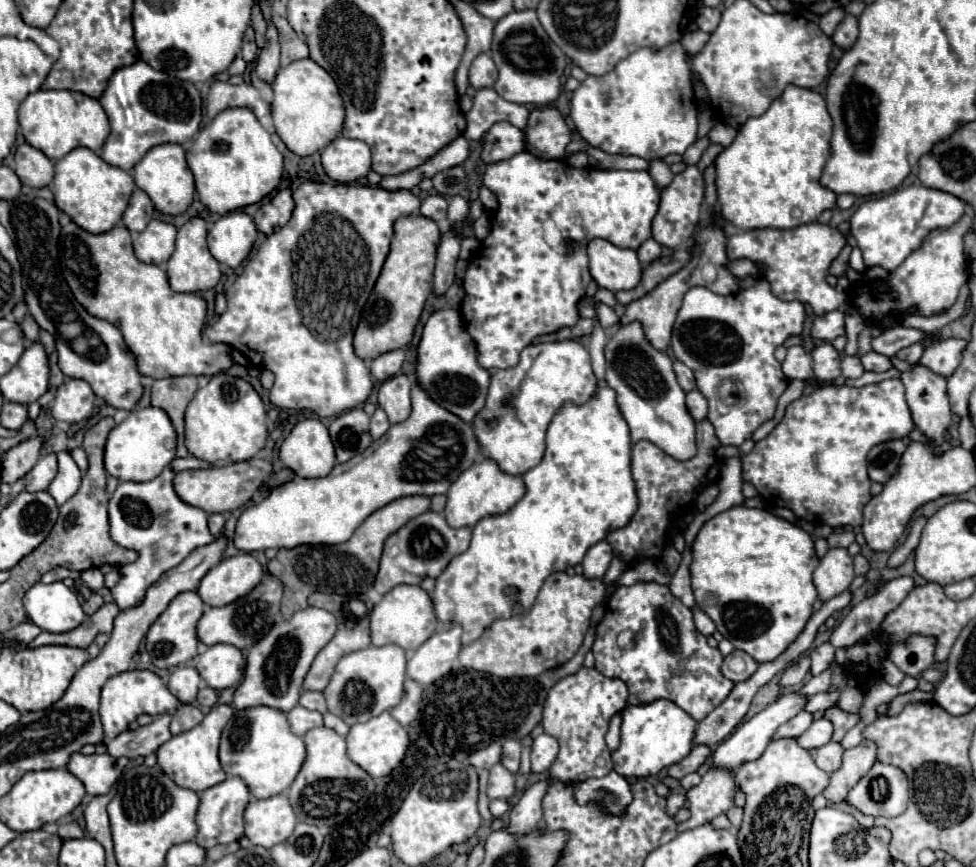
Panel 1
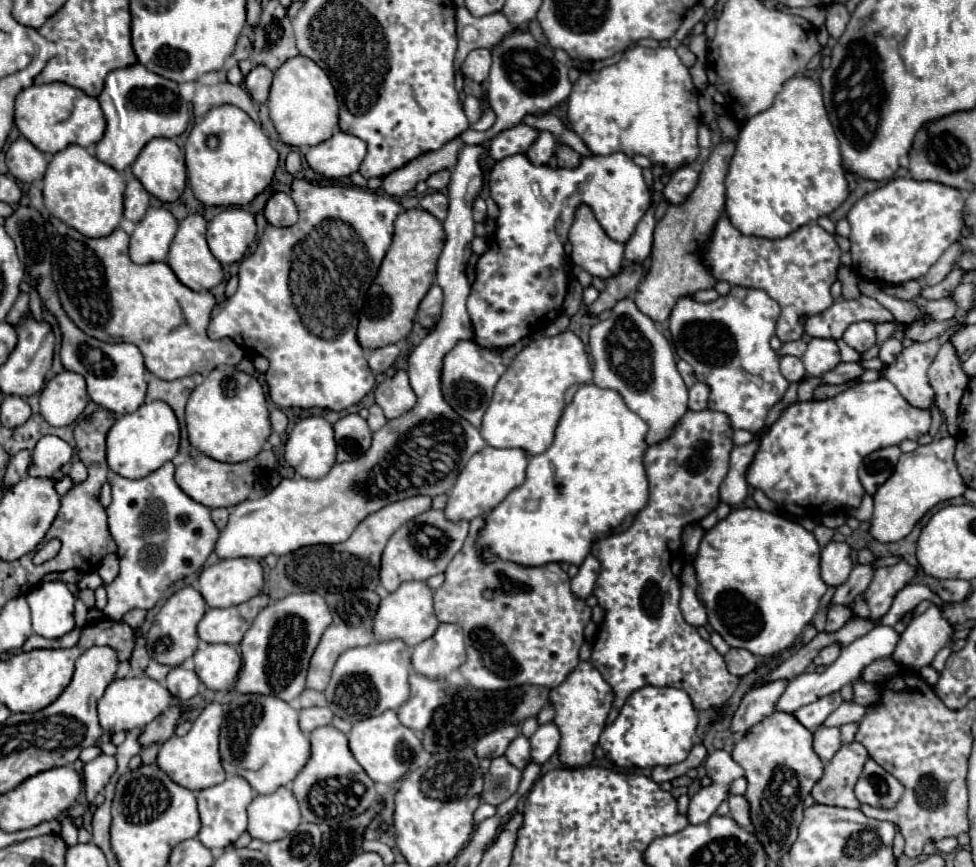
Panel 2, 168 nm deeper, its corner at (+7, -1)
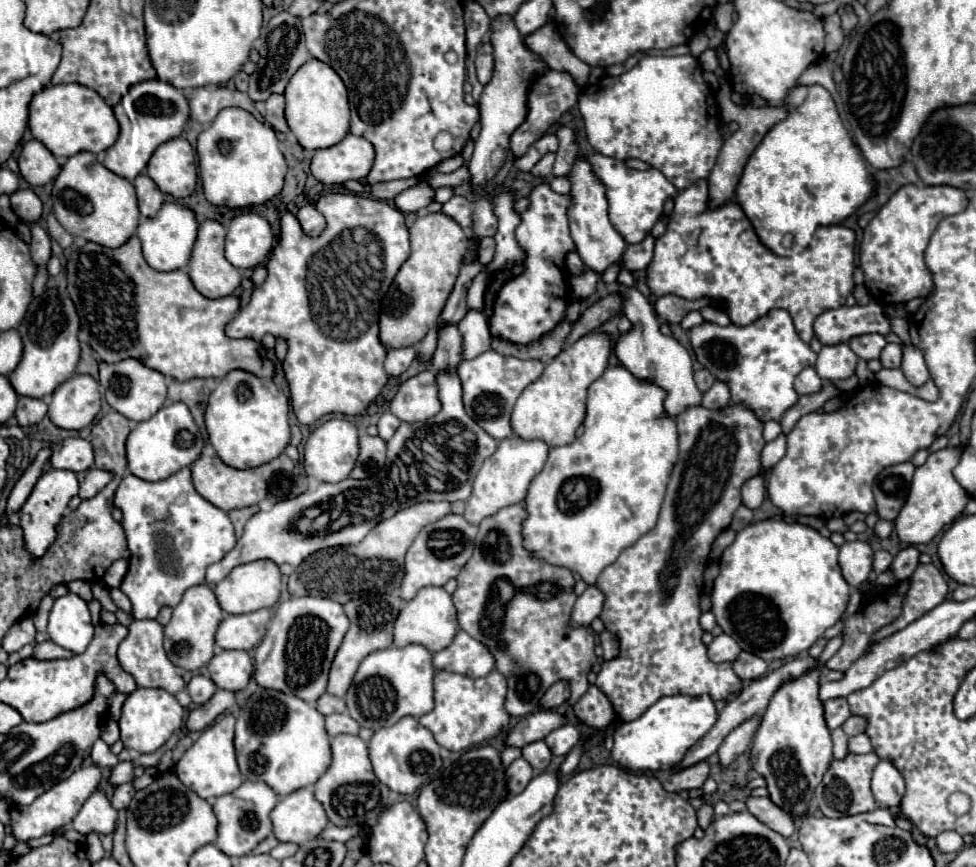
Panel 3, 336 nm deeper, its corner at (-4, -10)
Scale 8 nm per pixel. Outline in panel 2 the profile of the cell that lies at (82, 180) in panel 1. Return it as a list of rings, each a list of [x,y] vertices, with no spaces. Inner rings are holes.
[[[70,144],[68,148],[56,152],[48,164],[44,176],[44,204],[52,216],[60,218],[80,234],[88,238],[102,238],[118,228],[122,220],[124,188],[126,182],[120,172],[90,156],[86,148]]]

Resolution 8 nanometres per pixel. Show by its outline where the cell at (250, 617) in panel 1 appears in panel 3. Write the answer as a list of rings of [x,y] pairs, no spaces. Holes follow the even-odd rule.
[[[259,609],[245,615],[227,615],[217,629],[217,645],[221,649],[253,649],[265,635],[271,621],[269,609]]]

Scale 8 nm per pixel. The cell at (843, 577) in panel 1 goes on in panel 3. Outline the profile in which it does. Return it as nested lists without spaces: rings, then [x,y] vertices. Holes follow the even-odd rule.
[[[855,539],[855,541],[845,541],[841,545],[839,565],[845,581],[851,587],[859,587],[861,583],[867,581],[871,573],[871,563],[873,563],[873,549],[867,541]]]

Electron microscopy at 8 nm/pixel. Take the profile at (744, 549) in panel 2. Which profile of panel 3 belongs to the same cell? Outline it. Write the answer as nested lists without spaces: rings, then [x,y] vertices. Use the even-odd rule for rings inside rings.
[[[757,521],[737,533],[735,541],[721,557],[721,571],[715,579],[711,601],[713,615],[723,633],[731,635],[739,647],[761,659],[783,659],[807,651],[823,633],[833,627],[849,603],[849,585],[837,563],[839,547],[817,529],[787,521]]]

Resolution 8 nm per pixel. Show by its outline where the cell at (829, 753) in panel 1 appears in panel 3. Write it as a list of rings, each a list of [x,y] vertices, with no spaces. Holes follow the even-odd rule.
[[[839,727],[839,729],[835,729],[833,733],[833,757],[835,759],[843,759],[849,751],[847,751],[847,741],[849,741],[849,737],[847,737],[847,733]]]

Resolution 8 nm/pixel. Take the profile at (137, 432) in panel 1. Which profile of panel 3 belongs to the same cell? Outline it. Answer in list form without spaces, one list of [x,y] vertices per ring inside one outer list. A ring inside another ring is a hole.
[[[171,403],[161,407],[151,419],[141,421],[133,427],[127,437],[127,461],[129,471],[145,481],[161,481],[177,473],[183,467],[189,467],[203,449],[203,433],[195,425],[195,419],[185,403]]]

